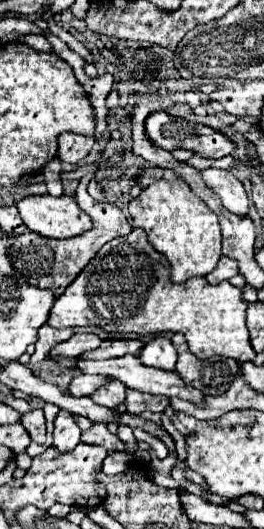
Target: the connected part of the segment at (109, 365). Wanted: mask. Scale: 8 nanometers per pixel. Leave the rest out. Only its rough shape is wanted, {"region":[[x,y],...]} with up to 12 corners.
{"region":[[137,356],[79,360],[85,374],[119,378],[127,388],[179,396],[195,406],[205,396],[177,372],[149,368]]}

